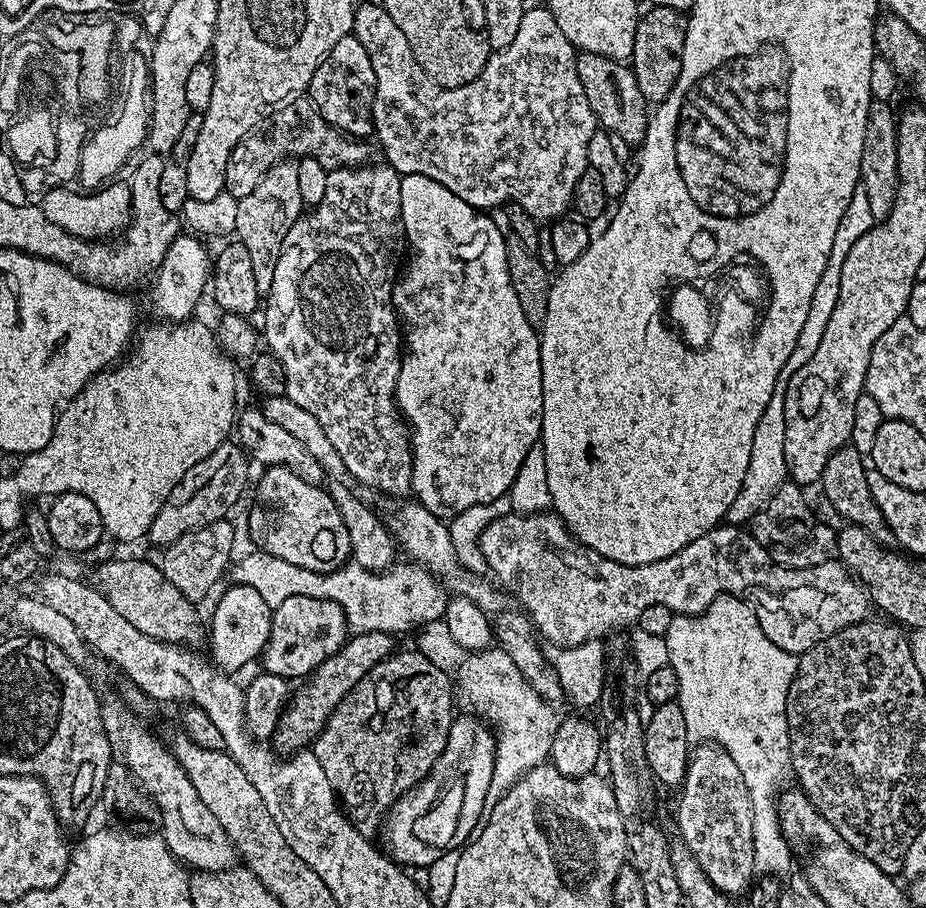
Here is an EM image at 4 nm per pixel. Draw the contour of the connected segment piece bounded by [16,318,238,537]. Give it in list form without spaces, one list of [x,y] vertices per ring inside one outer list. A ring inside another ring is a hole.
[[[189,318],[183,322],[159,322],[160,324],[152,324],[149,328],[141,327],[135,337],[134,347],[127,353],[126,358],[121,359],[113,367],[105,368],[90,382],[86,382],[84,389],[59,409],[50,442],[46,442],[42,450],[27,453],[23,457],[23,464],[16,472],[20,488],[30,490],[32,498],[39,498],[39,496],[55,498],[61,496],[63,492],[77,492],[90,498],[90,502],[98,506],[98,514],[102,514],[104,531],[109,537],[122,535],[124,528],[148,529],[152,525],[154,506],[162,505],[166,502],[166,498],[170,498],[170,490],[174,490],[178,482],[186,478],[186,470],[190,470],[190,466],[198,466],[202,458],[214,454],[214,450],[218,450],[218,446],[233,435],[238,415],[237,409],[228,408],[228,390],[230,383],[236,378],[236,372],[232,368],[220,368],[222,349],[218,343],[217,333],[196,319]]]

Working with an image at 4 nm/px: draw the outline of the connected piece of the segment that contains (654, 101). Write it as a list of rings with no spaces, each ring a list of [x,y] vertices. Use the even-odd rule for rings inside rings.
[[[655,6],[649,8],[649,12],[646,13],[645,11],[637,22],[637,34],[634,38],[630,67],[634,78],[638,78],[638,90],[642,90],[642,94],[649,105],[655,106],[661,104],[670,94],[670,90],[680,73],[680,67],[682,66],[682,46],[686,42],[688,22],[685,13],[679,8],[657,8]]]

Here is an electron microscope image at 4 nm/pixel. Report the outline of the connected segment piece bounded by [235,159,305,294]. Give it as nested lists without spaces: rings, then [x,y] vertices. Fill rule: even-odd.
[[[291,159],[281,160],[273,165],[262,182],[246,198],[238,200],[238,220],[235,235],[239,243],[246,246],[250,253],[250,262],[254,269],[254,282],[258,290],[266,294],[274,282],[274,266],[278,266],[278,258],[282,254],[282,246],[286,242],[286,234],[290,234],[290,226],[299,220],[305,207],[301,191],[298,190],[298,166]]]

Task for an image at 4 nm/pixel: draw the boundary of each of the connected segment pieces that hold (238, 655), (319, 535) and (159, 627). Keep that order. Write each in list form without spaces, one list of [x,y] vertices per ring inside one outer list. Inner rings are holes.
[[[229,583],[230,586],[216,600],[212,608],[212,628],[210,624],[210,644],[212,640],[211,663],[228,674],[236,674],[239,668],[247,666],[251,660],[259,661],[264,655],[264,647],[270,638],[273,608],[249,584]]]
[[[282,466],[265,467],[261,472],[264,473],[256,484],[256,505],[248,512],[248,532],[255,547],[274,558],[282,558],[282,562],[294,562],[302,570],[330,572],[347,564],[352,555],[349,535],[329,493],[321,485],[306,482]]]
[[[120,558],[118,560],[106,560],[96,570],[93,581],[103,594],[110,606],[118,611],[118,614],[129,622],[130,626],[135,626],[142,634],[154,638],[156,641],[164,641],[167,644],[179,644],[181,647],[197,649],[200,644],[205,643],[206,628],[201,625],[200,616],[196,610],[197,605],[186,598],[184,594],[168,578],[163,569],[146,561],[136,558]]]

